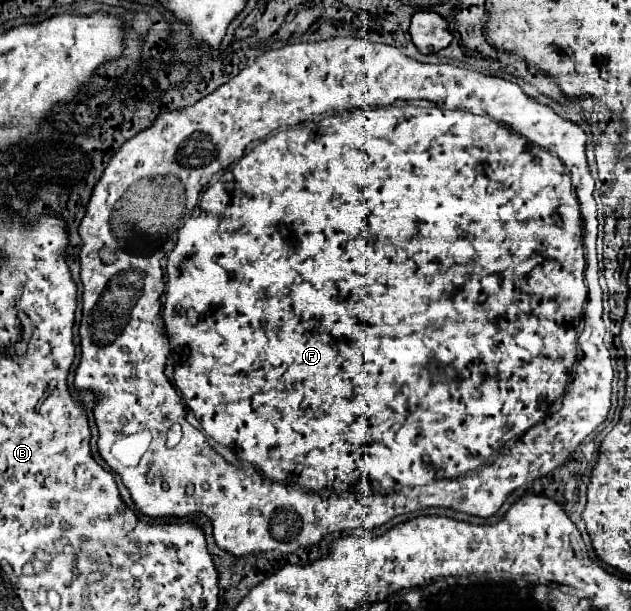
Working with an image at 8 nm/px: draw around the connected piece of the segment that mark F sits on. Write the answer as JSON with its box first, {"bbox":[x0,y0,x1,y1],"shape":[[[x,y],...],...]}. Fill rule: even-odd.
{"bbox":[74,36,614,556],"shape":[[[346,36],[346,38],[330,38],[330,40],[322,40],[322,42],[302,42],[302,44],[288,44],[288,46],[282,46],[282,48],[278,48],[278,50],[270,50],[270,52],[268,52],[268,54],[262,54],[262,56],[258,56],[258,58],[256,58],[256,62],[254,62],[254,64],[250,64],[250,66],[248,66],[248,68],[244,68],[244,70],[242,70],[242,72],[240,72],[240,74],[238,74],[238,76],[234,76],[234,78],[232,78],[232,80],[230,80],[230,82],[226,82],[226,84],[224,84],[224,86],[220,86],[220,88],[218,88],[218,90],[214,90],[214,92],[212,92],[212,94],[208,94],[208,96],[204,96],[204,98],[202,98],[202,100],[198,100],[198,102],[196,102],[196,104],[194,104],[194,106],[186,106],[186,108],[182,108],[182,110],[176,110],[176,112],[166,112],[166,114],[160,114],[160,116],[158,116],[158,120],[156,120],[156,122],[154,122],[154,124],[152,124],[152,126],[150,126],[150,128],[146,128],[146,130],[144,130],[144,132],[140,132],[140,134],[136,134],[136,136],[134,136],[134,138],[130,138],[130,140],[128,140],[128,142],[126,142],[126,144],[124,144],[124,146],[122,146],[122,148],[120,148],[120,150],[118,150],[118,152],[116,152],[116,154],[114,154],[114,156],[112,156],[112,160],[110,160],[110,162],[108,162],[108,166],[106,166],[106,170],[104,170],[104,174],[102,174],[102,178],[100,178],[100,182],[98,182],[98,184],[96,184],[96,188],[94,188],[94,192],[92,192],[92,198],[90,198],[90,204],[88,204],[88,208],[86,208],[86,216],[84,216],[84,218],[82,218],[82,224],[80,224],[80,228],[78,228],[78,230],[80,230],[80,238],[82,238],[82,250],[80,250],[80,264],[82,264],[82,274],[80,274],[80,278],[82,278],[82,286],[84,286],[84,294],[82,294],[82,300],[84,300],[84,308],[82,308],[82,326],[80,326],[80,344],[82,344],[82,360],[80,360],[80,366],[78,366],[78,370],[76,370],[76,380],[74,380],[74,386],[76,386],[76,388],[78,388],[78,390],[94,390],[94,392],[98,392],[98,396],[100,396],[100,400],[98,400],[98,404],[96,404],[96,410],[94,410],[94,418],[96,418],[96,426],[98,426],[98,432],[100,432],[100,438],[98,438],[98,450],[100,450],[100,454],[102,454],[102,458],[104,458],[104,460],[106,460],[106,464],[108,464],[108,466],[110,466],[110,468],[112,468],[112,470],[114,470],[114,472],[116,472],[116,474],[120,474],[120,478],[122,478],[122,482],[124,482],[124,486],[126,486],[126,488],[128,488],[128,490],[130,490],[130,494],[132,494],[132,500],[134,500],[134,502],[136,502],[136,506],[138,506],[138,510],[140,510],[140,512],[142,512],[142,514],[146,514],[146,516],[152,516],[152,518],[164,518],[164,516],[184,516],[184,514],[194,514],[194,512],[202,512],[202,514],[206,514],[206,516],[208,516],[208,518],[210,518],[210,520],[212,520],[212,524],[214,524],[214,538],[216,538],[216,544],[218,544],[218,546],[220,546],[220,548],[222,548],[222,550],[228,550],[228,552],[232,552],[232,554],[236,554],[236,556],[244,556],[244,554],[250,554],[250,552],[268,552],[268,550],[278,550],[278,552],[282,552],[282,554],[288,554],[288,552],[294,552],[294,550],[298,550],[298,548],[300,548],[300,546],[312,546],[312,544],[318,544],[318,542],[320,542],[320,540],[322,540],[322,538],[324,538],[324,536],[326,536],[326,534],[332,534],[332,532],[336,532],[336,530],[354,530],[354,528],[364,528],[364,530],[374,530],[374,528],[378,528],[378,526],[382,526],[382,524],[386,524],[386,522],[388,522],[388,520],[392,520],[392,518],[394,518],[394,516],[400,516],[400,514],[408,514],[408,512],[416,512],[416,510],[424,510],[424,508],[432,508],[432,506],[438,506],[438,508],[452,508],[452,510],[456,510],[456,512],[464,512],[464,514],[470,514],[470,516],[480,516],[480,518],[490,518],[490,516],[494,516],[494,514],[496,514],[496,512],[498,512],[498,508],[500,508],[500,506],[502,506],[502,502],[504,502],[504,500],[506,500],[506,496],[508,496],[508,494],[510,494],[510,492],[512,492],[512,490],[514,490],[514,488],[516,488],[516,486],[522,486],[522,484],[524,484],[524,482],[528,482],[528,480],[534,480],[534,478],[538,478],[538,476],[544,476],[544,474],[548,474],[548,472],[550,472],[550,470],[554,470],[554,468],[558,468],[558,466],[562,466],[562,464],[564,464],[564,462],[566,462],[566,460],[568,460],[568,456],[570,456],[570,454],[574,454],[574,450],[576,450],[576,446],[578,446],[578,444],[580,444],[580,442],[582,442],[582,440],[584,440],[584,438],[586,438],[586,436],[588,436],[588,434],[590,434],[590,432],[594,432],[594,430],[596,430],[596,428],[598,428],[598,424],[600,424],[600,422],[602,422],[602,420],[604,420],[604,418],[606,418],[606,414],[608,414],[608,410],[610,410],[610,394],[612,394],[612,388],[610,388],[610,382],[612,382],[612,376],[614,376],[614,370],[612,370],[612,362],[610,362],[610,354],[608,354],[608,348],[606,348],[606,346],[604,346],[604,323],[603,323],[603,320],[602,320],[602,315],[603,315],[603,304],[602,304],[602,297],[603,297],[603,291],[602,291],[602,289],[601,289],[601,287],[600,287],[600,284],[599,284],[599,273],[598,273],[598,259],[597,259],[597,256],[596,256],[596,241],[597,241],[597,235],[598,235],[598,218],[597,218],[597,205],[596,205],[596,202],[594,202],[594,198],[592,198],[592,190],[594,190],[594,178],[592,178],[592,176],[590,176],[590,170],[588,170],[588,164],[586,164],[586,154],[584,154],[584,152],[586,152],[586,138],[588,138],[588,136],[586,136],[586,134],[584,134],[584,130],[582,130],[582,128],[580,128],[580,126],[576,126],[576,124],[572,124],[572,122],[566,122],[566,120],[564,120],[564,118],[560,118],[560,116],[558,116],[558,114],[556,114],[556,112],[554,112],[554,110],[552,110],[552,108],[548,108],[548,106],[542,106],[542,104],[538,104],[538,102],[536,102],[536,100],[532,100],[532,98],[528,98],[528,96],[526,96],[526,94],[524,94],[524,92],[522,92],[522,90],[520,90],[520,86],[518,86],[518,84],[512,84],[512,82],[508,82],[508,80],[502,80],[502,78],[492,78],[492,76],[484,76],[484,74],[480,74],[480,72],[474,72],[474,70],[464,70],[464,68],[458,68],[458,66],[452,66],[452,64],[422,64],[422,62],[416,62],[416,60],[412,60],[412,58],[408,58],[408,56],[404,56],[404,54],[402,54],[402,52],[400,52],[400,50],[398,50],[398,48],[394,48],[394,46],[386,46],[386,44],[372,44],[372,42],[366,42],[366,40],[356,40],[356,38],[350,38],[350,36]],[[420,98],[424,98],[424,100],[430,100],[430,102],[434,102],[434,104],[436,104],[436,106],[444,106],[444,108],[450,108],[450,110],[442,110],[442,108],[436,108],[436,106],[434,106],[434,108],[416,108],[416,106],[402,106],[402,108],[400,108],[400,106],[390,106],[390,104],[394,104],[394,100],[404,100],[404,102],[410,102],[410,100],[420,100]],[[332,112],[342,112],[342,114],[334,114],[334,116],[328,116],[328,118],[324,118],[324,120],[320,120],[320,122],[312,122],[312,120],[314,120],[314,118],[318,118],[318,116],[320,116],[320,114],[332,114]],[[278,126],[296,126],[296,128],[290,128],[290,130],[284,130],[284,132],[278,132],[278,134],[276,134],[276,136],[272,136],[272,138],[268,138],[268,140],[266,140],[266,142],[262,142],[262,144],[258,144],[258,146],[256,146],[256,148],[254,148],[254,150],[252,150],[252,152],[248,152],[248,154],[246,154],[246,156],[242,156],[242,152],[244,152],[244,150],[246,150],[246,148],[248,148],[248,144],[250,144],[250,142],[254,142],[254,140],[260,140],[260,138],[264,138],[264,136],[268,136],[268,134],[270,134],[270,132],[272,132],[272,130],[276,130],[276,128],[278,128]],[[222,168],[226,168],[226,170],[224,170],[224,174],[222,174],[222,176],[220,176],[220,180],[218,180],[218,182],[216,182],[216,184],[210,184],[210,188],[208,188],[208,190],[206,190],[206,192],[204,192],[204,194],[202,194],[202,198],[200,198],[200,204],[198,204],[198,196],[200,196],[200,192],[202,192],[202,190],[204,190],[204,188],[206,188],[206,184],[208,184],[208,182],[210,182],[210,180],[212,180],[212,178],[210,178],[210,176],[212,176],[212,174],[216,174],[216,172],[220,172],[220,170],[222,170]],[[570,178],[572,178],[572,184],[574,184],[574,190],[576,190],[576,196],[578,196],[578,202],[580,202],[580,204],[578,204],[578,202],[576,202],[576,198],[574,198],[574,194],[572,194],[572,186],[570,186]],[[164,258],[168,258],[168,268],[166,268],[166,302],[164,302],[164,280],[162,280],[162,268],[160,268],[160,262],[162,262],[162,260],[164,260]],[[584,302],[586,302],[586,307],[585,307],[585,310],[584,310],[584,316],[583,316],[583,317],[584,317],[584,327],[583,327],[583,328],[582,328],[582,332],[580,332],[580,312],[582,312],[582,306],[584,306]],[[578,348],[580,348],[580,354],[578,354],[578,372],[576,372],[576,374],[574,374],[574,378],[572,378],[572,382],[570,382],[570,384],[568,384],[568,380],[570,380],[570,376],[572,376],[572,370],[574,370],[574,364],[576,364],[576,352],[578,352]],[[170,350],[172,350],[172,354],[174,354],[174,358],[176,358],[176,370],[174,370],[174,366],[173,366],[173,365],[168,365],[168,360],[170,360]],[[173,372],[174,372],[174,384],[176,384],[176,386],[178,386],[178,390],[180,390],[180,392],[182,392],[182,398],[184,398],[184,402],[186,402],[186,406],[184,406],[184,402],[182,402],[182,398],[181,398],[181,397],[180,397],[180,395],[179,395],[179,394],[178,394],[178,392],[176,392],[176,388],[174,388],[174,384],[172,384],[172,382],[170,382],[170,378],[168,378],[168,377],[173,377]],[[560,396],[562,396],[562,406],[560,406],[560,408],[558,408],[558,410],[556,410],[556,412],[552,412],[552,406],[554,406],[554,402],[556,402],[556,400],[558,400],[558,398],[560,398]],[[174,422],[180,422],[180,426],[182,426],[182,440],[180,440],[180,442],[178,442],[178,446],[174,446],[174,448],[166,448],[166,432],[168,432],[168,428],[170,428],[170,426],[172,426],[172,424],[174,424]],[[134,440],[146,440],[146,448],[138,448],[138,444],[134,444]],[[492,456],[494,456],[494,462],[492,462],[492,463],[487,463],[487,464],[486,464],[486,462],[488,462],[488,460],[490,460],[490,458],[492,458]],[[444,474],[446,474],[446,478],[454,478],[454,476],[458,476],[458,478],[454,478],[454,480],[452,480],[452,482],[454,482],[454,484],[446,484],[446,482],[444,482]],[[358,480],[368,480],[368,482],[370,482],[370,484],[372,484],[372,486],[380,486],[380,488],[382,488],[382,490],[386,490],[386,488],[404,488],[404,486],[422,486],[422,484],[426,484],[426,486],[422,486],[422,488],[404,488],[404,490],[400,490],[400,492],[396,492],[396,490],[392,490],[392,492],[382,492],[382,490],[380,490],[380,488],[368,488],[368,490],[366,490],[366,492],[356,492],[356,494],[346,494],[346,496],[344,496],[344,494],[337,494],[337,493],[336,493],[336,492],[350,492],[350,490],[352,490],[352,488],[354,488],[354,486],[356,486],[356,482],[358,482]]]}

